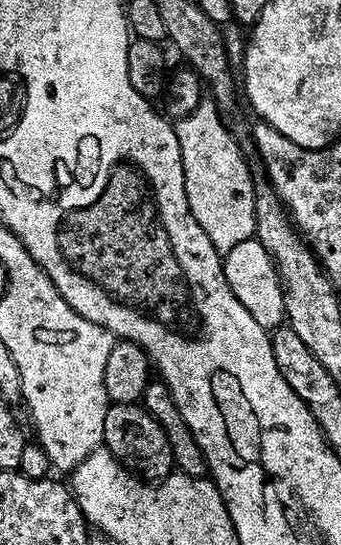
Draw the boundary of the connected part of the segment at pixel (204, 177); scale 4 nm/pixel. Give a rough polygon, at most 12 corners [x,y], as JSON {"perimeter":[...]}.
{"perimeter":[[202,100],[175,122],[191,216],[224,256],[254,237],[241,146]]}

